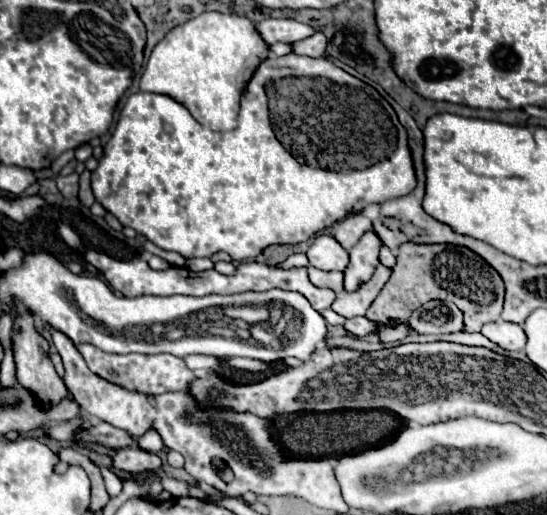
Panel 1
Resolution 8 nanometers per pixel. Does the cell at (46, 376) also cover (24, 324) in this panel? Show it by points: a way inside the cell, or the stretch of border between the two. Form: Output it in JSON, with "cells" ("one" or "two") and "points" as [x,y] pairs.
{"cells":"one","points":[[39,374]]}

